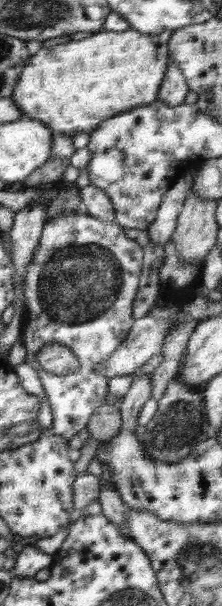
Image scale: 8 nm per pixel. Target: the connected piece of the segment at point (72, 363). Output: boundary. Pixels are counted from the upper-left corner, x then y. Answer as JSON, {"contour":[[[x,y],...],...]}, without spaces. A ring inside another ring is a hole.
{"contour":[[[49,343],[40,350],[38,356],[39,366],[51,374],[67,376],[79,368],[79,358],[61,343]]]}

